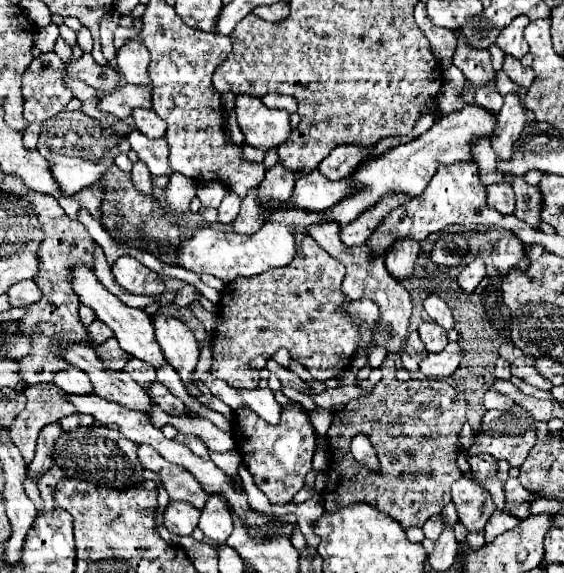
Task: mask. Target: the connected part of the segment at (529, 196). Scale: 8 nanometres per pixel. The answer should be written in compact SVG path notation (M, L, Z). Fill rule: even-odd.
M516 177L512 181L514 195L516 195L516 211L514 215L528 223L530 227L538 229L540 223L540 193L534 185L524 183L522 177Z

